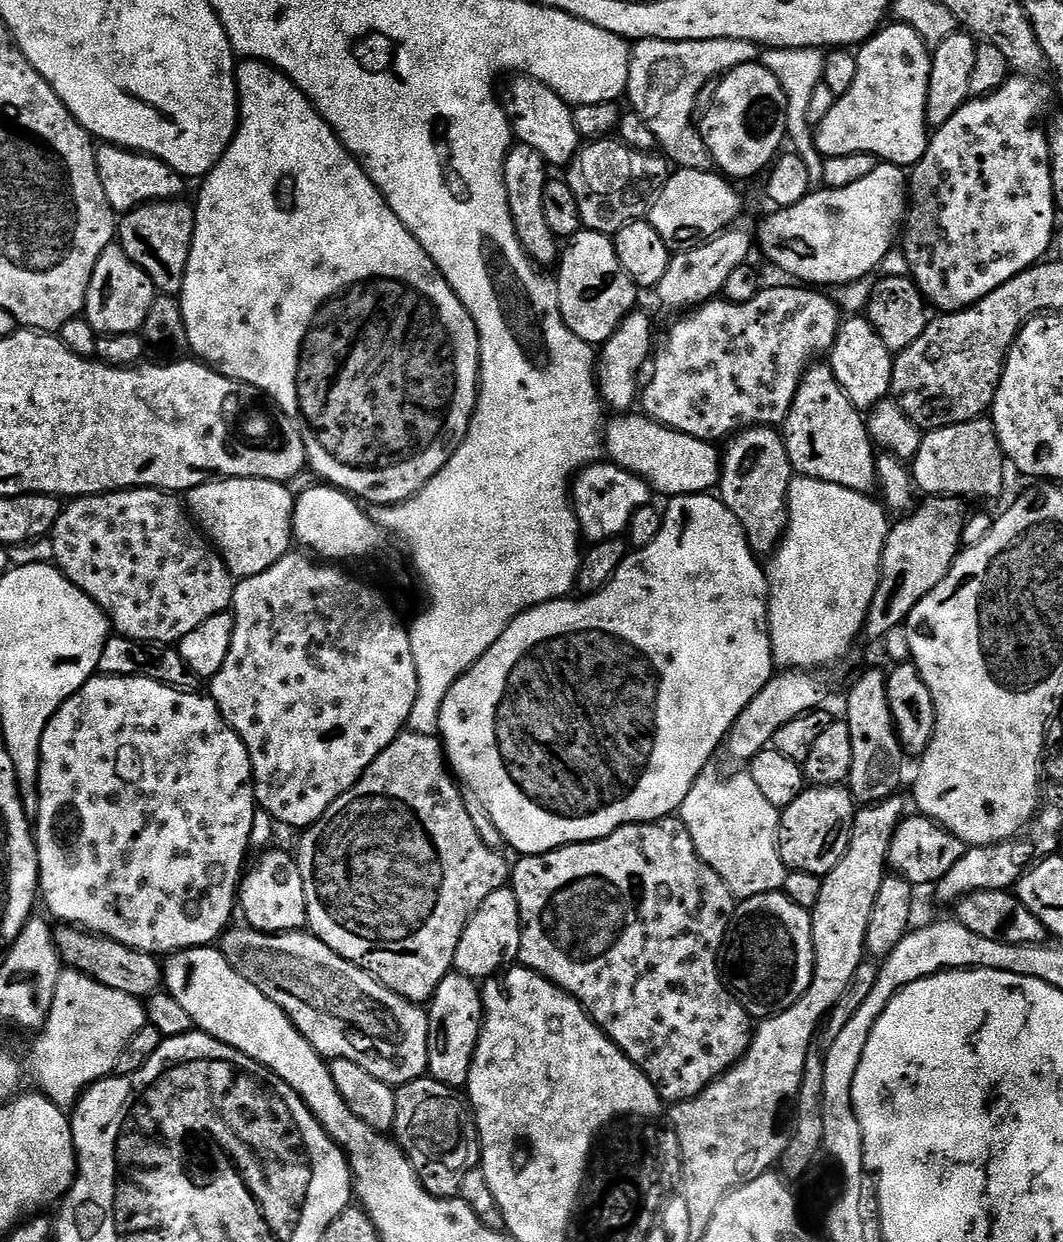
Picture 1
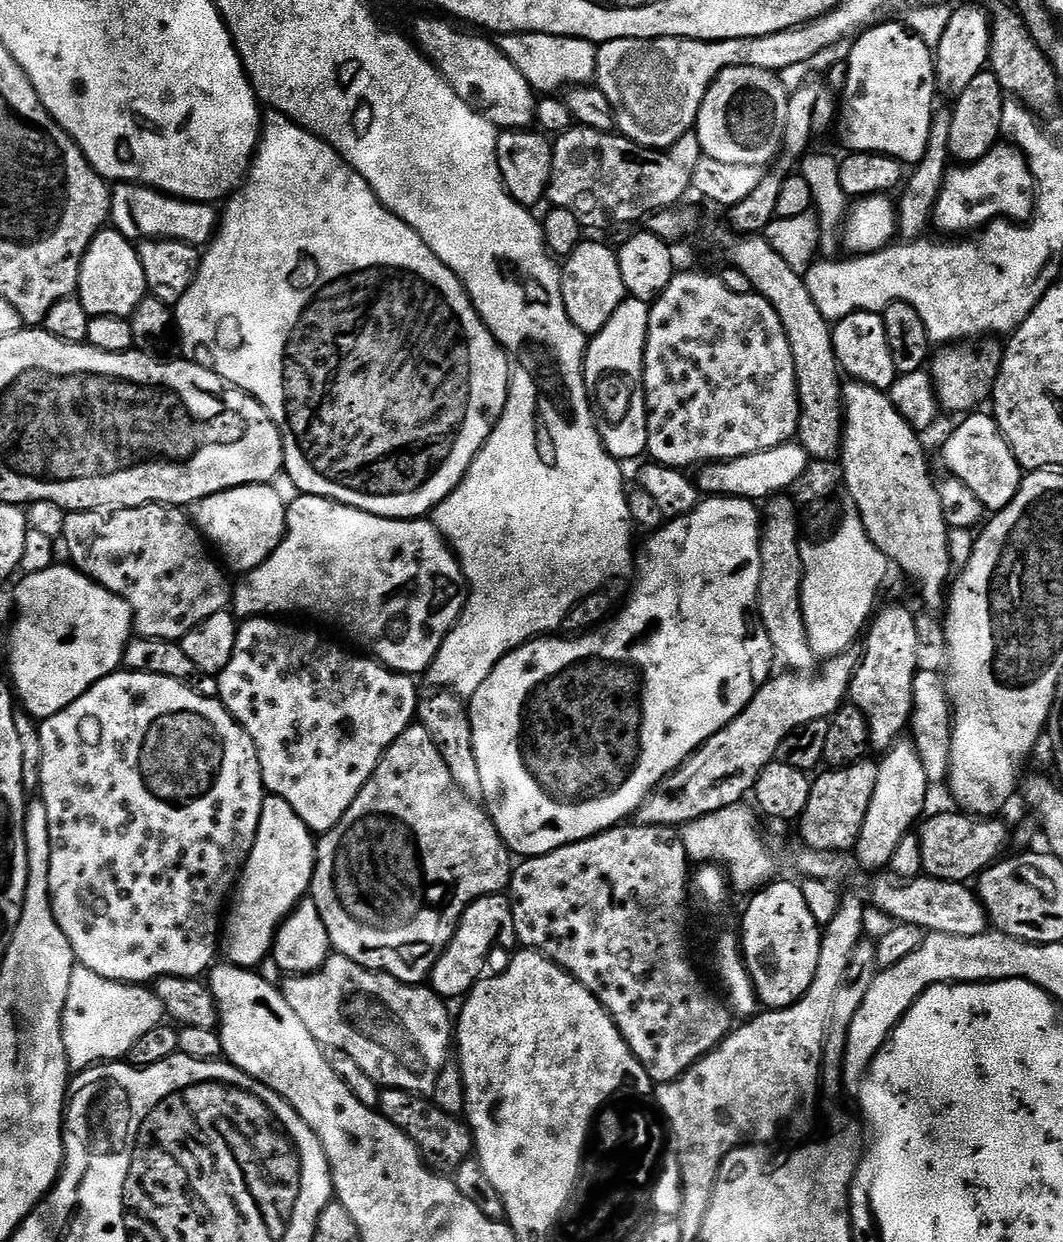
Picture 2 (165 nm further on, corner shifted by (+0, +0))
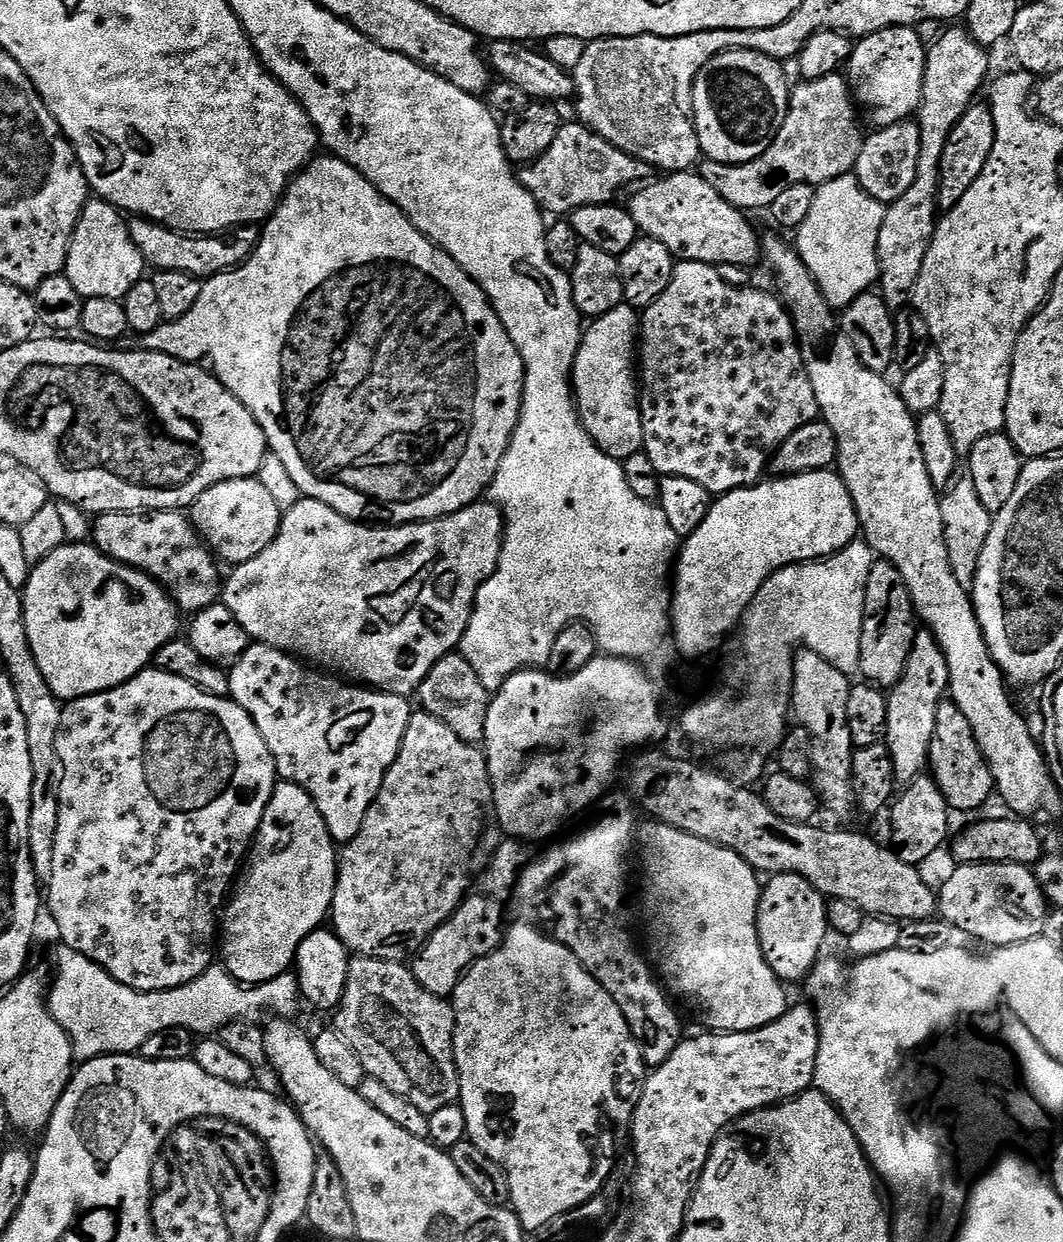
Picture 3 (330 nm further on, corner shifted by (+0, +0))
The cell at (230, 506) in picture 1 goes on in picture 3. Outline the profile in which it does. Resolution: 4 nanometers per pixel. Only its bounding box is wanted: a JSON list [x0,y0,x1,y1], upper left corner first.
[190,479,282,566]

